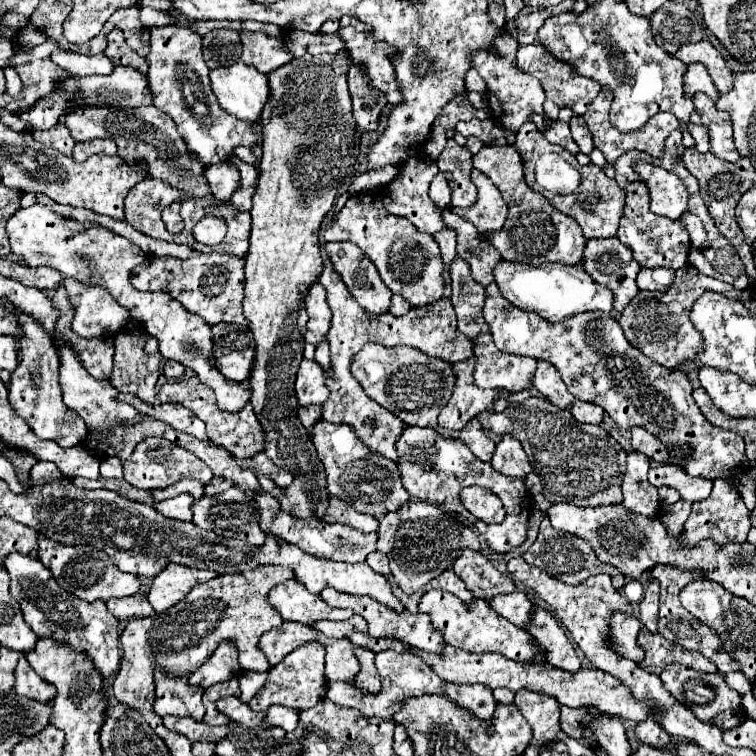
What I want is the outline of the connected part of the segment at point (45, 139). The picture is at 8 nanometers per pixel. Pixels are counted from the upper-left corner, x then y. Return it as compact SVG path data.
M57 123L51 129L33 133L33 139L39 141L39 143L43 143L43 145L49 145L49 147L61 151L63 155L71 155L73 153L73 147L75 147L73 137L69 135L69 129L65 129L63 123Z

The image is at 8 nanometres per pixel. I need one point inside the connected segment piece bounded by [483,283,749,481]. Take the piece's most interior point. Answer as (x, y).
(598, 365)

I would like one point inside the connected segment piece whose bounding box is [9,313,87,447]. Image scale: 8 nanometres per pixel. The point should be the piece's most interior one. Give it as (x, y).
(34, 390)

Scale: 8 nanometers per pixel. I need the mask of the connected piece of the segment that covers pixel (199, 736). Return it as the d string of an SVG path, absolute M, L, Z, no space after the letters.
M163 717L163 725L175 733L185 735L191 743L195 741L215 741L217 743L227 733L231 733L235 727L235 723L231 723L229 727L211 727L211 725L193 721L189 717Z

